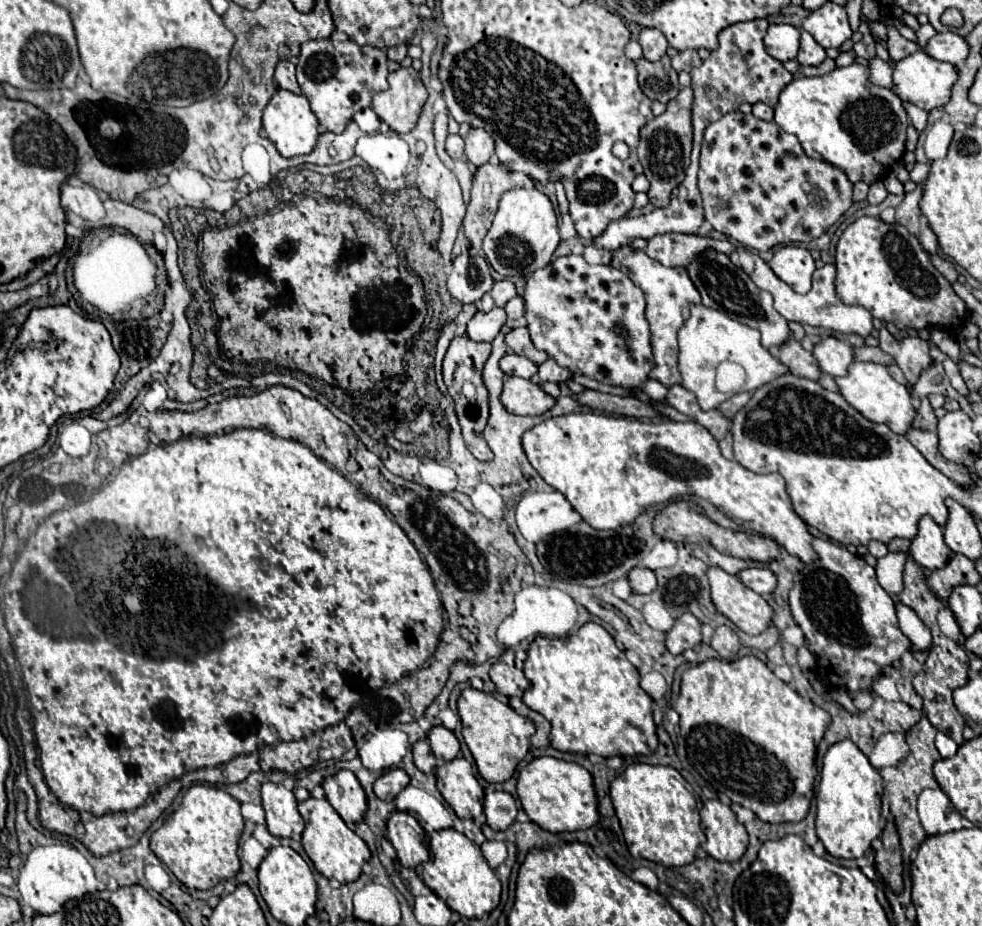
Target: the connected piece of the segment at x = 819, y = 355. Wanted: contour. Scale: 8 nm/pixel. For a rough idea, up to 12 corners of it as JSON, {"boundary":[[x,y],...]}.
{"boundary":[[821,338],[813,348],[823,374],[845,376],[853,362],[851,346]]}

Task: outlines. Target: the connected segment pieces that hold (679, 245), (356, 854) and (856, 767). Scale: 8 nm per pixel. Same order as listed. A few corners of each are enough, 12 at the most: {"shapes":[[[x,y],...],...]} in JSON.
{"shapes":[[[653,236],[643,252],[663,266],[687,266],[697,252],[731,254],[729,240]],[[325,798],[299,802],[317,872],[357,880],[367,844]],[[849,740],[817,792],[817,836],[861,858],[881,836],[883,778]]]}

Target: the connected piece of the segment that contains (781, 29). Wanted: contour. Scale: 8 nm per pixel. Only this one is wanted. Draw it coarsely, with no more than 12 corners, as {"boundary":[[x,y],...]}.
{"boundary":[[773,24],[765,34],[767,52],[779,62],[795,60],[799,30]]}

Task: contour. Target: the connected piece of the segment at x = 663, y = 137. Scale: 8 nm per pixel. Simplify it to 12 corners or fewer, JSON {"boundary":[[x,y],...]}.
{"boundary":[[693,90],[639,130],[637,156],[655,208],[691,162]]}

